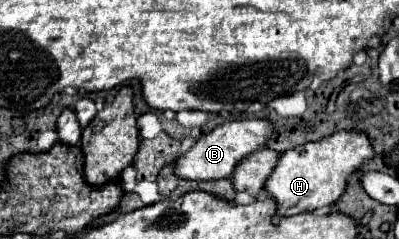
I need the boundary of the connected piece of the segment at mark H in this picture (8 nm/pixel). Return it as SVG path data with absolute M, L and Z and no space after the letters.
M335 132L321 142L307 142L301 144L301 148L291 148L283 152L263 186L263 192L271 196L277 206L273 222L279 222L285 216L311 212L337 202L347 188L347 176L371 156L373 148L369 146L369 138L361 132Z

